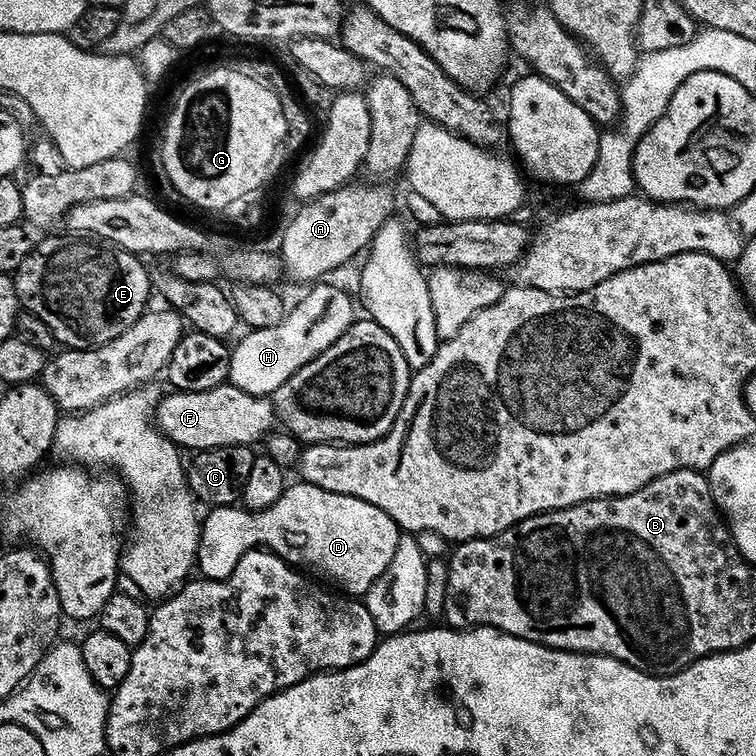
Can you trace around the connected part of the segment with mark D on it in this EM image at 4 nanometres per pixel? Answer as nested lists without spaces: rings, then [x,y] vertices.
[[[303,482],[293,483],[288,491],[282,494],[282,498],[278,498],[278,502],[264,512],[253,514],[248,510],[232,511],[236,510],[228,510],[221,515],[225,516],[213,526],[212,532],[203,533],[198,568],[199,571],[204,571],[201,573],[207,579],[225,580],[247,552],[264,549],[275,552],[277,556],[283,556],[293,566],[309,564],[310,567],[317,568],[322,575],[344,584],[343,591],[349,597],[360,598],[369,592],[372,584],[378,582],[378,578],[382,578],[382,574],[386,574],[390,562],[394,562],[394,554],[398,550],[402,535],[400,525],[378,506],[346,494],[334,494],[330,490],[322,490],[318,486]]]

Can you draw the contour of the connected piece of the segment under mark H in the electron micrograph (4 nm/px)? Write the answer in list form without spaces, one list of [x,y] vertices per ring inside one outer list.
[[[320,282],[320,285],[317,286],[316,289],[313,290],[312,293],[309,294],[308,297],[305,298],[304,301],[301,302],[300,305],[297,306],[296,309],[293,310],[292,313],[289,311],[287,313],[288,320],[292,323],[292,333],[288,336],[288,328],[284,325],[284,322],[276,322],[271,325],[269,328],[258,328],[252,331],[249,331],[247,334],[248,337],[245,338],[244,341],[241,342],[237,348],[234,348],[234,372],[235,375],[240,375],[240,377],[234,380],[236,387],[244,389],[245,392],[249,392],[251,396],[259,396],[261,398],[271,398],[276,395],[276,392],[282,386],[286,386],[286,382],[290,382],[290,378],[294,378],[294,374],[298,374],[301,370],[302,365],[310,363],[311,360],[317,360],[323,352],[326,350],[330,350],[330,346],[334,346],[338,341],[341,340],[344,336],[348,335],[349,332],[352,331],[354,327],[354,321],[352,321],[352,300],[347,296],[346,293],[343,292],[340,288],[331,288],[328,284],[322,284],[326,282]]]

